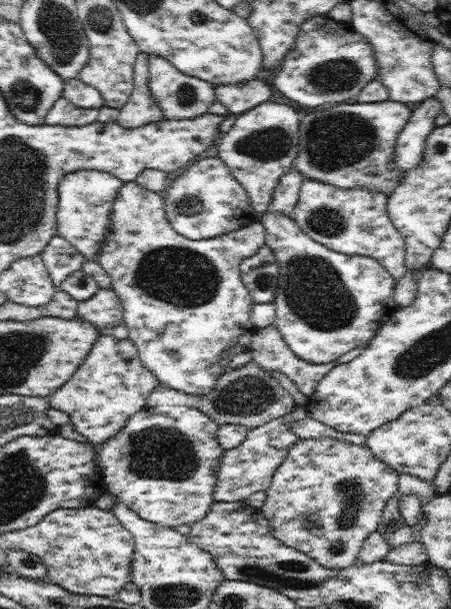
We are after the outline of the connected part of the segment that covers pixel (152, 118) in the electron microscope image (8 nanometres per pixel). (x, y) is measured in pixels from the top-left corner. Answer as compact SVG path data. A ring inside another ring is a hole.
M140 52L134 66L134 87L116 120L125 128L137 128L164 119L161 107L154 101L148 83L148 55Z

